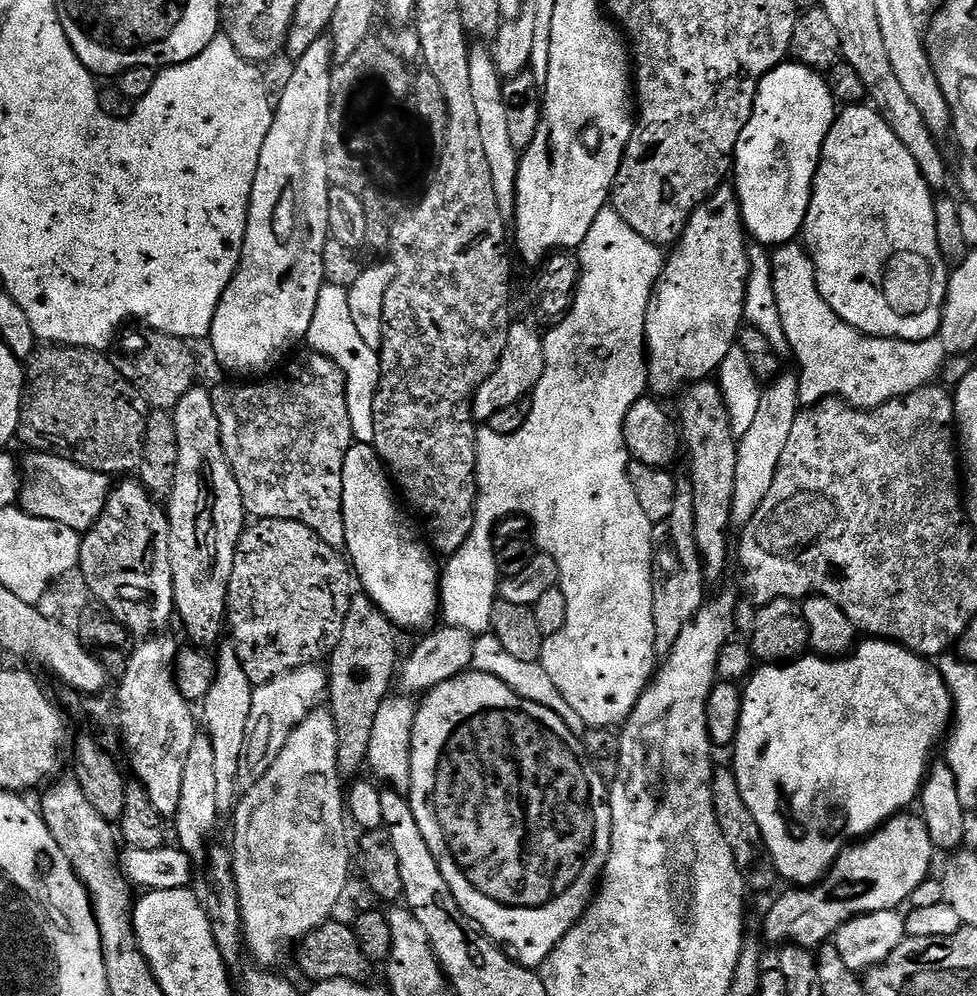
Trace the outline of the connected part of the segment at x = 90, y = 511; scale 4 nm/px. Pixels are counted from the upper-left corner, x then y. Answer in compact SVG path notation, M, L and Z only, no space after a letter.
M29 451L27 455L28 457L22 460L22 483L18 497L20 511L30 514L34 518L46 518L50 522L70 526L70 530L81 534L89 532L98 522L98 518L106 506L108 493L114 487L113 481L108 481L111 479L105 473L83 468L74 463L73 460L67 460L61 456L52 456L48 452Z

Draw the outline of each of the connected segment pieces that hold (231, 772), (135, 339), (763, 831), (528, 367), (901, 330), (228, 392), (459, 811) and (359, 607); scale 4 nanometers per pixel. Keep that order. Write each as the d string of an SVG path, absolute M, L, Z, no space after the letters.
M224 642L219 645L218 651L215 653L216 661L216 677L210 686L210 690L206 694L206 698L202 702L204 708L204 720L202 716L202 724L206 727L206 734L210 738L210 742L214 746L214 767L216 781L218 781L218 810L222 814L228 814L235 809L238 803L238 789L236 779L238 778L238 762L242 758L242 746L246 742L246 722L250 718L250 702L252 701L252 689L254 685L250 682L250 678L246 678L246 670L242 670L242 662L236 653L236 647L230 642Z
M147 326L133 328L136 328L133 332L125 331L119 337L116 356L111 357L112 365L137 388L153 409L171 410L180 401L182 394L189 392L197 383L192 352L184 345L187 343L181 337Z
M868 638L865 641L865 644L857 643L850 654L839 658L805 654L783 666L776 662L765 663L748 676L742 688L744 705L740 711L740 729L734 745L736 781L742 790L742 802L746 802L750 814L754 814L754 822L758 822L760 839L763 840L765 849L772 858L777 877L781 881L789 880L787 883L792 886L811 886L820 883L828 875L828 870L836 857L849 844L865 836L871 836L880 825L903 813L907 809L904 807L919 797L920 786L924 783L930 761L933 759L932 751L940 739L940 743L945 739L954 719L952 696L948 692L943 674L931 659L911 652L909 648L903 648L893 640Z
M513 323L508 331L508 341L506 350L502 354L500 361L496 363L496 368L482 386L472 395L472 418L477 422L486 422L498 414L505 406L531 397L535 392L538 382L544 373L544 341L541 333L535 332L528 324Z
M845 107L826 134L802 243L816 271L818 294L854 330L887 340L930 340L939 333L950 265L938 250L934 192L922 178L918 162L910 158L910 150L898 142L875 108Z
M313 350L305 351L301 356L293 355L275 374L257 379L260 380L257 384L213 387L214 414L218 414L224 457L234 474L234 482L238 482L238 490L242 490L245 513L256 520L302 522L314 530L322 542L340 550L344 548L342 466L354 443L350 410L346 406L348 383L342 370L330 358Z
M469 670L453 680L442 682L425 696L428 697L424 701L422 699L419 701L414 718L410 758L412 786L406 793L408 803L414 810L414 818L418 822L418 830L422 830L422 838L426 838L426 846L430 846L430 854L434 854L438 862L442 878L446 878L458 906L468 915L468 919L489 940L507 949L516 963L533 970L539 969L544 959L556 949L556 943L584 915L584 909L588 907L597 891L598 881L603 877L612 845L612 811L608 805L609 785L594 770L581 737L575 736L566 726L566 722L562 722L562 718L554 714L554 710L538 706L538 702L522 699L517 692L510 690L510 686L506 686L490 674Z
M363 594L353 595L350 610L346 610L346 626L342 626L342 638L338 638L338 646L334 646L326 664L326 704L338 730L338 766L341 777L355 777L355 772L368 763L374 717L378 714L378 706L382 706L382 702L393 691L398 676L396 635L396 625L386 618L386 614L382 614L382 610L371 598Z

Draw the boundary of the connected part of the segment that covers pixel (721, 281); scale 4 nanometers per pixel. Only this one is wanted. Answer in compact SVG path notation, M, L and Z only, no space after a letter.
M722 186L694 210L684 233L671 249L672 256L670 252L665 259L648 303L644 347L648 386L657 397L675 397L697 380L709 379L737 343L745 323L748 246L736 189Z

